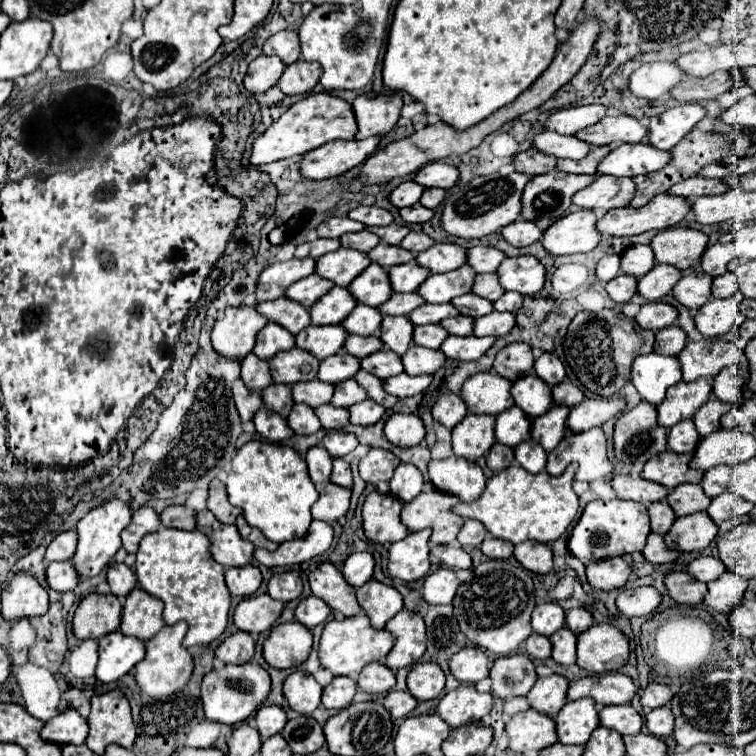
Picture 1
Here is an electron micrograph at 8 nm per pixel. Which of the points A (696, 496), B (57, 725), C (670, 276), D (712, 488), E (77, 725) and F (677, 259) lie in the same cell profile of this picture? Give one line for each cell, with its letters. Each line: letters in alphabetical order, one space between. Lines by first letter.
A
B E
C
D
F

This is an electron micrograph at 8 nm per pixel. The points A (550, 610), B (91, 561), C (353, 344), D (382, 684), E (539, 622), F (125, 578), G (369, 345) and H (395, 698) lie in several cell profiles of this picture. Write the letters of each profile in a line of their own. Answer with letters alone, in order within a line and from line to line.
A E
B
C G
D
F
H

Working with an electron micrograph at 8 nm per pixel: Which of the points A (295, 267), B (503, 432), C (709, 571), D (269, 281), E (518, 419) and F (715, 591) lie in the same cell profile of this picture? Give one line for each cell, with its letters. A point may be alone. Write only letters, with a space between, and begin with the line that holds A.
A D
B E
C
F

